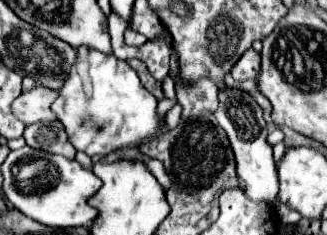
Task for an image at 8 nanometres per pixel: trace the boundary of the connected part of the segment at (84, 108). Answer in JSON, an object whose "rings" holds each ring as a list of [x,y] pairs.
{"rings":[[[87,46],[77,48],[77,60],[71,66],[63,88],[59,90],[57,100],[53,102],[53,112],[63,122],[71,144],[87,156],[107,156],[109,152],[125,146],[139,146],[141,142],[153,138],[163,126],[163,118],[157,114],[157,98],[143,88],[137,72],[125,60]]]}

